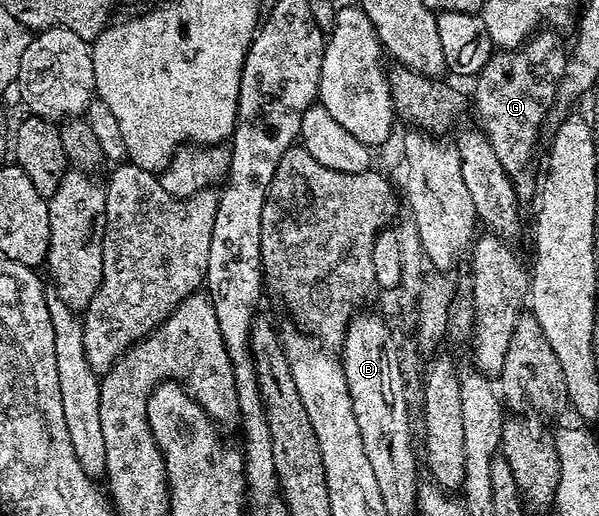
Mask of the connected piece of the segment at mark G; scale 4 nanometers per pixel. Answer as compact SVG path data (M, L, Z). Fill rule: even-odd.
M540 29L527 39L521 47L511 49L500 49L489 57L486 65L475 76L476 88L470 93L470 107L476 110L475 122L483 131L498 161L502 163L502 169L512 179L512 186L516 188L517 196L527 201L533 198L534 183L532 187L532 175L528 170L532 167L532 158L536 155L536 146L540 143L540 130L544 127L544 118L548 110L558 102L557 88L564 77L564 70L567 67L569 56L566 54L566 47L560 44L552 29Z

